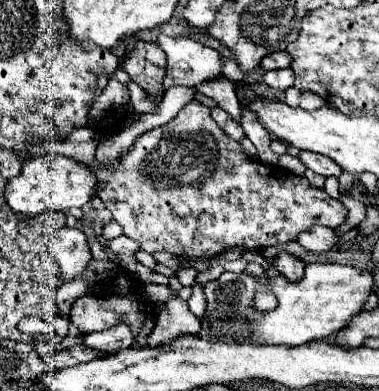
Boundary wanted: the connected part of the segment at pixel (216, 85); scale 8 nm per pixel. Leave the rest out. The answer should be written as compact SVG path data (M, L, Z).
M215 79L211 83L201 83L197 87L199 93L215 99L219 103L221 109L225 109L235 121L241 121L241 109L239 109L239 101L233 89L233 83L229 79Z

